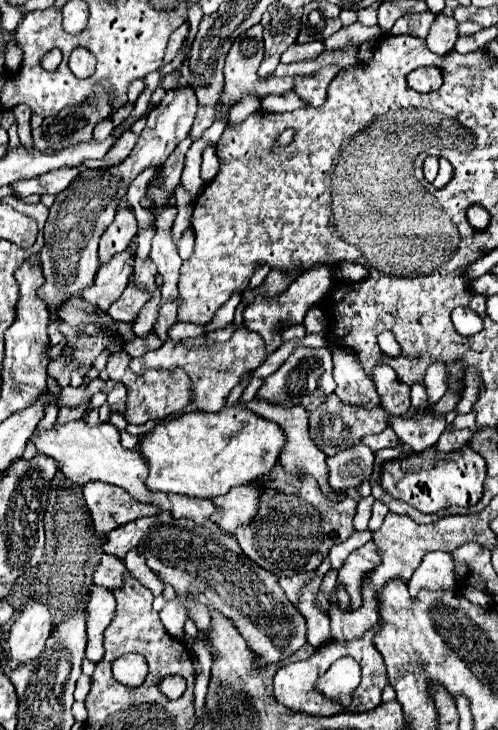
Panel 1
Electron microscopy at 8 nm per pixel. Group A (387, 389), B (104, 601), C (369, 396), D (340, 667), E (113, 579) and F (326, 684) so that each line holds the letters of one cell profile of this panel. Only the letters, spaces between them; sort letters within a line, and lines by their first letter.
A
B
C
D F
E

